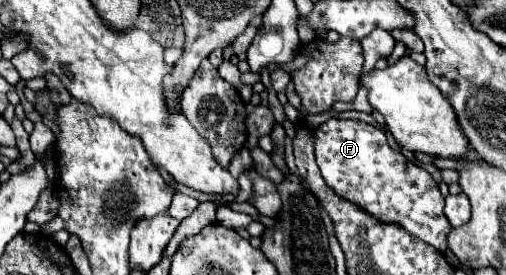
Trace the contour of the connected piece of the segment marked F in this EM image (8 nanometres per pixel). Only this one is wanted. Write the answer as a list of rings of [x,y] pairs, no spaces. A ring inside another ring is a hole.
[[[328,119],[316,129],[316,163],[330,189],[352,201],[380,221],[402,225],[410,235],[430,243],[438,251],[446,251],[446,235],[450,223],[444,215],[444,197],[428,171],[410,165],[406,157],[392,151],[386,135],[370,123],[354,119]]]

